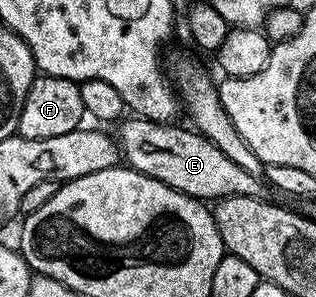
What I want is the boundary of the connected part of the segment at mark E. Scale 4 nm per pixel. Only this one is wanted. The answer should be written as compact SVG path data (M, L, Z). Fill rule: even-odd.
M130 119L134 120L121 121L122 129L116 132L116 139L125 163L135 172L143 172L177 192L203 202L217 202L228 196L263 195L263 181L258 181L251 169L232 162L228 154L221 152L212 141L205 140L197 130L191 130L189 127L177 128L177 123L174 122Z

